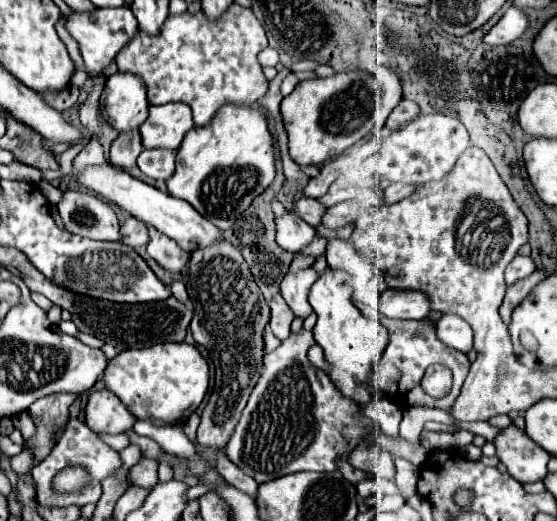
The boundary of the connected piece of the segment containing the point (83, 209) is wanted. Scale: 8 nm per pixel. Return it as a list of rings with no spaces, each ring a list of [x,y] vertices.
[[[66,191],[56,207],[70,233],[96,241],[118,241],[120,223],[112,207],[100,197],[84,191]]]

